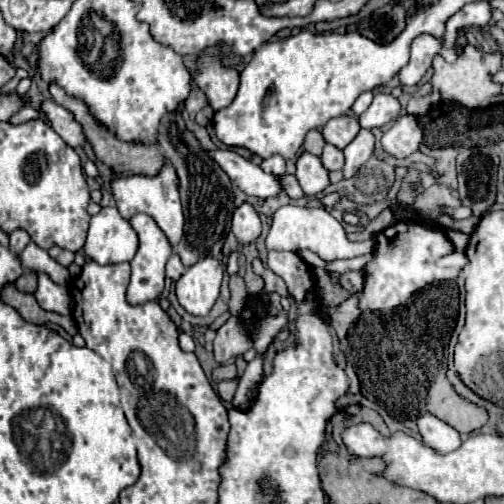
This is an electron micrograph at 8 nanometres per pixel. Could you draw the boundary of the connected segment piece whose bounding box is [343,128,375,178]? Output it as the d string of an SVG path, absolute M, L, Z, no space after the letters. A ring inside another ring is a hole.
M361 128L359 134L355 136L355 140L349 146L345 146L345 150L343 150L343 154L345 154L343 176L345 178L353 176L357 172L357 168L369 160L369 156L373 154L373 144L375 144L373 132Z

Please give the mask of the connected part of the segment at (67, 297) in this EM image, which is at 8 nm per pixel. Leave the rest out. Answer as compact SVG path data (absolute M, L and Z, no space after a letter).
M39 274L39 286L35 290L35 298L43 310L51 310L57 314L71 314L71 292L67 286L57 286L49 282L45 274Z

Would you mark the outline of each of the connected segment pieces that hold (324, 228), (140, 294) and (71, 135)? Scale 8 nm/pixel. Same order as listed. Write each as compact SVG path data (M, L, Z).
M281 206L273 214L273 222L267 234L267 248L269 250L311 250L317 252L323 260L335 260L335 258L353 258L357 256L355 244L347 240L343 224L333 218L325 208L319 206Z
M133 216L129 220L129 224L139 236L139 250L137 250L135 258L129 262L131 264L131 284L129 284L129 290L127 290L127 298L129 298L131 304L143 304L147 300L157 300L161 296L163 282L165 282L165 262L169 260L173 250L169 246L169 240L161 232L161 228L153 222L153 218Z
M53 100L43 102L43 110L51 122L51 128L71 146L71 148L81 148L85 144L85 134L81 124L73 118L73 114Z

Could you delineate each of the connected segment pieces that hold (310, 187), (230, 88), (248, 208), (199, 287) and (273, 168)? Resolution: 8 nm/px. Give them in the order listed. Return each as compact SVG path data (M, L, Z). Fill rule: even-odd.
M303 152L299 156L295 176L297 176L299 186L303 188L303 192L309 194L309 196L317 196L329 184L327 170L323 168L321 160L315 154L311 154L311 152Z
M199 54L193 82L205 92L213 110L229 106L239 88L239 72L223 64L223 54Z
M243 202L241 206L235 208L233 220L231 220L231 232L235 234L241 246L247 246L259 238L261 220L249 202Z
M203 258L177 280L179 304L193 316L207 316L223 282L225 266L215 258Z
M281 156L265 158L265 160L261 162L261 168L263 168L267 174L283 174L283 172L285 172L285 158L281 158Z

